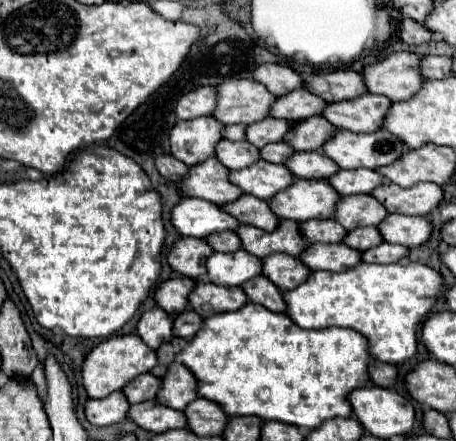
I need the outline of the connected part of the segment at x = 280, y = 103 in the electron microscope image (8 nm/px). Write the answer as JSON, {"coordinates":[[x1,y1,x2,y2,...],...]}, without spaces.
{"coordinates":[[307,88,293,90,291,94,285,94,277,98,275,106,271,106,271,116,283,118,289,122,303,122,305,118,319,116,327,108,327,100,319,98,317,94,311,94]]}

